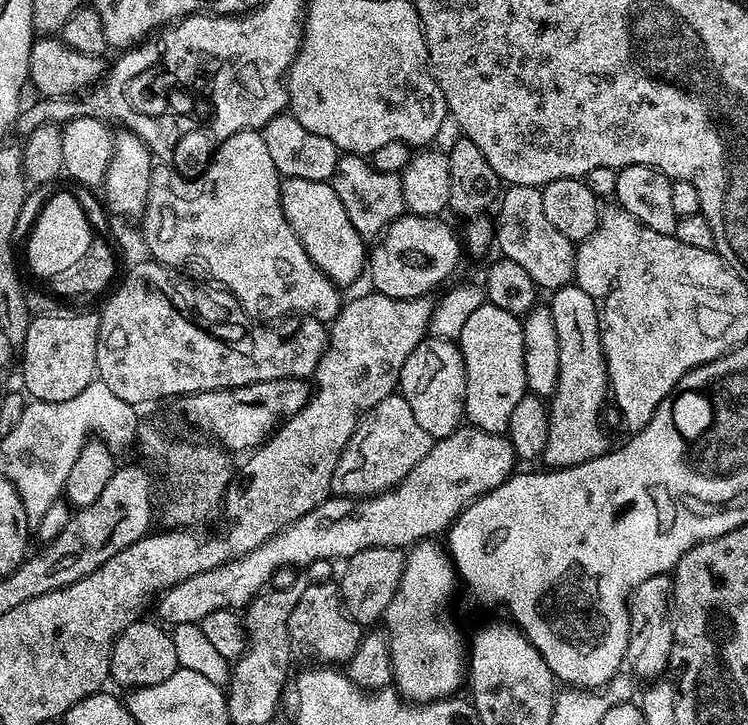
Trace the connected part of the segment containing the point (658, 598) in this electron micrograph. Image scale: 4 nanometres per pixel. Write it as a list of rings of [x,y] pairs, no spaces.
[[[669,573],[655,575],[639,583],[628,597],[628,645],[626,646],[626,668],[633,677],[652,682],[669,671],[672,660],[672,576]]]

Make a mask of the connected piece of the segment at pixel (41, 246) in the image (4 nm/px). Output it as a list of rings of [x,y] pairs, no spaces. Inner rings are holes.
[[[56,192],[41,206],[36,225],[28,236],[28,268],[34,275],[44,278],[59,274],[74,266],[74,262],[78,262],[78,258],[90,250],[93,239],[92,224],[79,198],[68,192]]]

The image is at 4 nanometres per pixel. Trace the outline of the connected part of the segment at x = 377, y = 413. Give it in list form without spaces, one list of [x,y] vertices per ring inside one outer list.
[[[399,394],[382,398],[374,410],[370,410],[360,420],[354,430],[346,450],[342,450],[342,458],[338,458],[338,466],[334,470],[332,492],[338,496],[363,498],[377,496],[387,488],[394,487],[432,448],[434,437],[422,430],[422,425],[414,419],[414,410],[410,410],[410,402]]]

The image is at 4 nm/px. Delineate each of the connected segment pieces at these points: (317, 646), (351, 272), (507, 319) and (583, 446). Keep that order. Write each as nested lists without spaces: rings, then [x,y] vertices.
[[[339,583],[332,584],[308,584],[300,588],[300,597],[294,606],[294,614],[290,614],[288,629],[292,635],[292,643],[297,649],[300,648],[308,656],[313,656],[313,661],[324,666],[344,666],[350,658],[354,658],[354,650],[358,650],[362,635],[362,625],[353,620],[344,608],[340,597]]]
[[[309,178],[285,179],[280,185],[280,205],[290,222],[290,230],[298,234],[302,250],[310,256],[310,262],[325,272],[338,286],[352,284],[366,272],[366,241],[350,223],[338,194],[334,194],[329,181],[310,181]]]
[[[485,302],[467,319],[458,337],[458,347],[466,374],[464,415],[467,423],[487,432],[507,433],[510,413],[528,392],[521,317],[506,314],[506,310],[498,310],[498,306]]]
[[[575,283],[551,293],[550,307],[558,330],[558,382],[548,404],[550,434],[542,460],[549,469],[590,462],[609,451],[608,436],[600,429],[600,411],[610,396],[606,358],[600,341],[600,319],[594,298]]]

